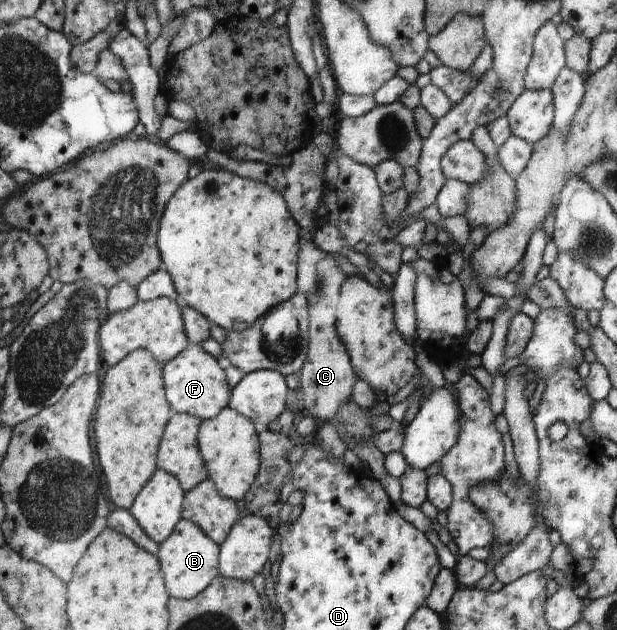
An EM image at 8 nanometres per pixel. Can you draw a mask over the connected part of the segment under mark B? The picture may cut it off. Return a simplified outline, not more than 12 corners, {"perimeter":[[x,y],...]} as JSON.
{"perimeter":[[180,519],[159,544],[169,595],[195,598],[221,575],[220,546]]}

